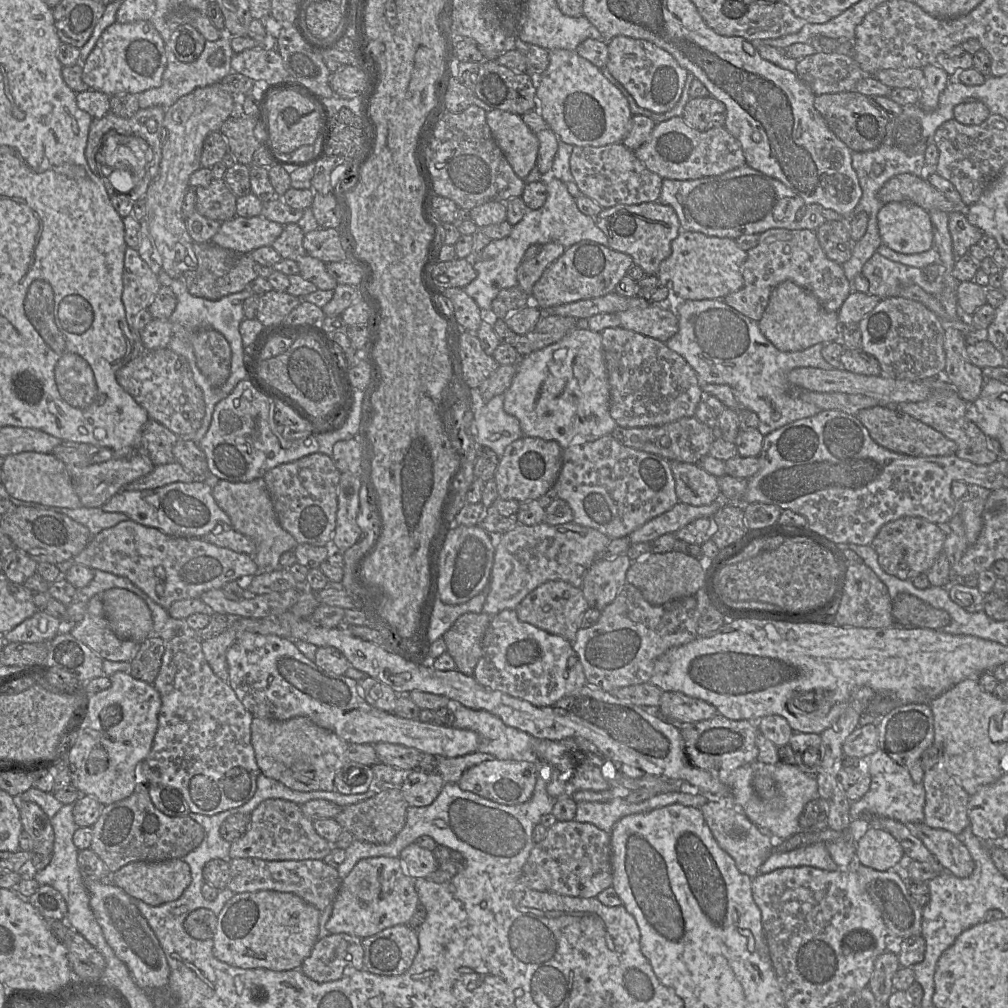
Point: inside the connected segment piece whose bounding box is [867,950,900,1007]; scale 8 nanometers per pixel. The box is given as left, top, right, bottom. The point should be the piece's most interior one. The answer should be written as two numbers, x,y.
886,964

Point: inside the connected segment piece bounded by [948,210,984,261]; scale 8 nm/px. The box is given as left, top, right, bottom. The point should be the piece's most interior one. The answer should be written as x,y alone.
964,234

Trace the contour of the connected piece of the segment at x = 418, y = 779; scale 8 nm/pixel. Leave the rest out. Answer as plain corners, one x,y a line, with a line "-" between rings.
414,769
405,774
399,788
409,806
425,807
437,798
444,785
436,772

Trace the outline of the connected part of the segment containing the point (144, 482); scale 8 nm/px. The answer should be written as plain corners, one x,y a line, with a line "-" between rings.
174,461
155,466
146,476
140,477
126,486
127,490
155,489
174,482
193,482
195,476

